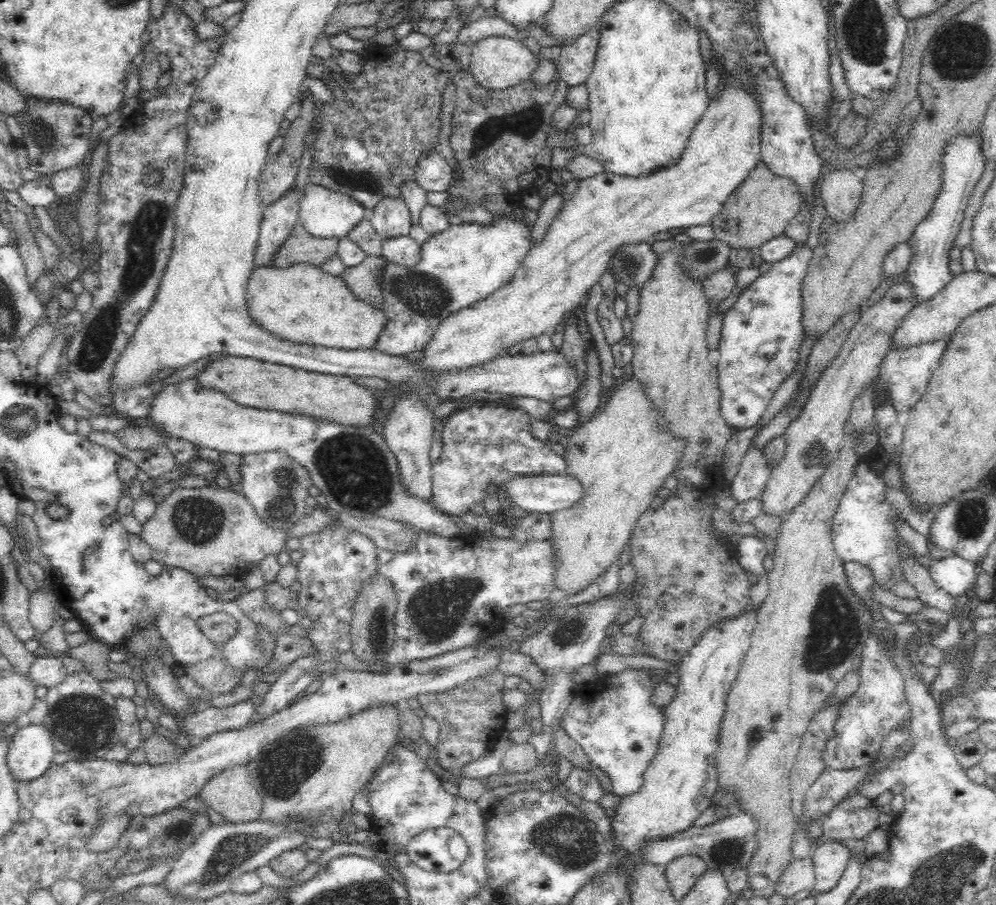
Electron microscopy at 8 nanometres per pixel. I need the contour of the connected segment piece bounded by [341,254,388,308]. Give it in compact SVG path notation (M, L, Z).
M382 254L380 256L367 255L360 264L346 267L341 274L341 279L346 282L352 294L374 308L383 308L384 297L379 278L386 261L388 260Z

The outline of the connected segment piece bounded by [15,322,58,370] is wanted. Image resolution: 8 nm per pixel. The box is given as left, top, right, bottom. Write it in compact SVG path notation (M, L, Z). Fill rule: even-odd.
M50 323L35 326L30 334L23 338L23 344L15 351L15 356L19 359L22 370L28 366L37 366L39 358L47 350L54 340L58 329L54 329Z

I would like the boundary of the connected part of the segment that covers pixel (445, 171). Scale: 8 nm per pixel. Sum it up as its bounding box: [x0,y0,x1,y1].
[415,150,455,192]

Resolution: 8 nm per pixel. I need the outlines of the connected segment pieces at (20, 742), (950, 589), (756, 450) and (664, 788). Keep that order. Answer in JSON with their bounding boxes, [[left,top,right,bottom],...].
[[6,724,56,782],[929,556,979,597],[729,446,772,503],[611,606,757,861]]

